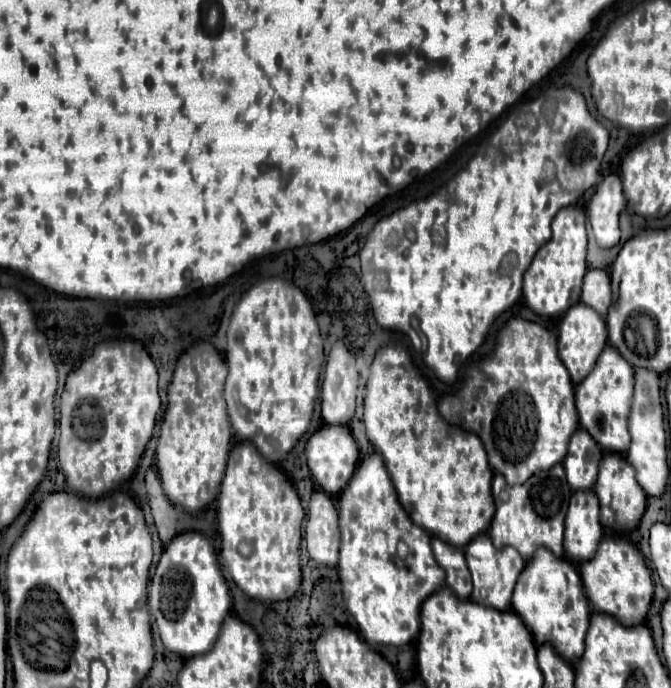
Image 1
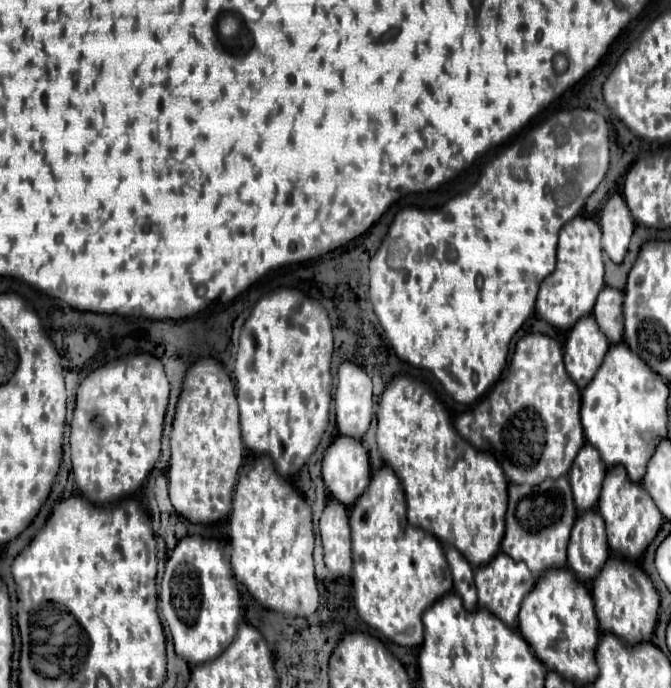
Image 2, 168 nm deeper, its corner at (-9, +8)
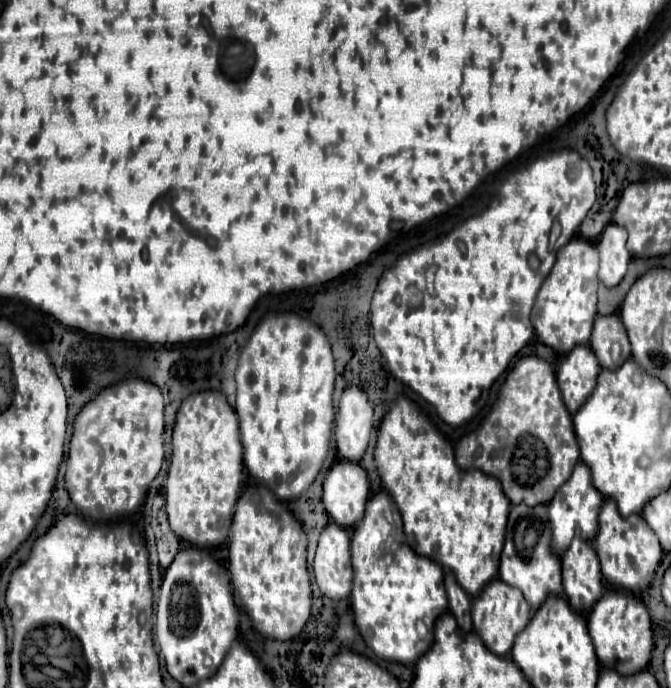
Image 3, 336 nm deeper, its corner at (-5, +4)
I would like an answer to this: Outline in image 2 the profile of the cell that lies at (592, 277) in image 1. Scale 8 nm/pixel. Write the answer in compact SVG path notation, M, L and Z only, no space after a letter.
M604 287L598 295L598 301L594 305L594 319L600 327L600 331L606 335L606 339L614 345L624 339L624 319L622 319L622 291Z

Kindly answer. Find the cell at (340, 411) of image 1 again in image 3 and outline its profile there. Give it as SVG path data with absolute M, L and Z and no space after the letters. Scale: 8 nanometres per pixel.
M346 387L340 395L336 413L338 455L348 461L360 461L372 431L372 403L358 387Z

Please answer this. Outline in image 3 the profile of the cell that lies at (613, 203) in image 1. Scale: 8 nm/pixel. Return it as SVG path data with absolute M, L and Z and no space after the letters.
M610 221L598 239L600 253L600 281L606 287L614 287L622 281L626 265L632 259L626 249L626 229Z

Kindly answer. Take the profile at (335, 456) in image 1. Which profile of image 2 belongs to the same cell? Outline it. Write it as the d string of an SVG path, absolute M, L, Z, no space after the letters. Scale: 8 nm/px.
M336 437L322 459L322 479L332 499L354 505L370 483L370 463L364 445L350 437Z

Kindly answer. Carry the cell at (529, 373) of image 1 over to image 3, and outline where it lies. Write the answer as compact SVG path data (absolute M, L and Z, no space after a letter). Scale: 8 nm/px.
M538 355L516 361L488 415L456 443L456 463L500 479L512 503L548 503L572 475L578 459L572 415L562 399L552 365Z

